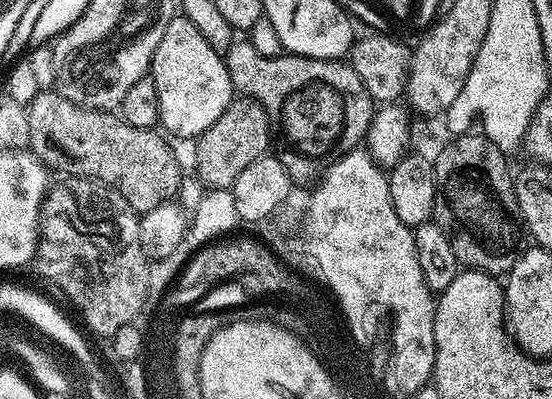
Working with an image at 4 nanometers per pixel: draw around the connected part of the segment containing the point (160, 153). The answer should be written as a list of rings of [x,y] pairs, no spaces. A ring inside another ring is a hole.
[[[55,91],[38,92],[27,112],[30,123],[28,148],[50,170],[60,166],[112,181],[112,186],[138,214],[174,200],[181,185],[181,165],[168,145],[170,142],[160,132],[131,127],[109,111],[81,109]]]

